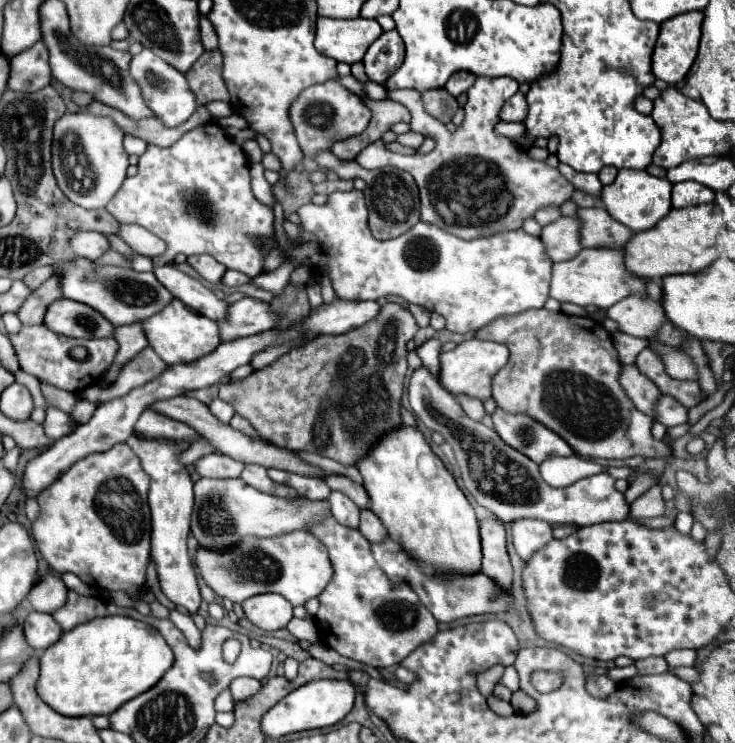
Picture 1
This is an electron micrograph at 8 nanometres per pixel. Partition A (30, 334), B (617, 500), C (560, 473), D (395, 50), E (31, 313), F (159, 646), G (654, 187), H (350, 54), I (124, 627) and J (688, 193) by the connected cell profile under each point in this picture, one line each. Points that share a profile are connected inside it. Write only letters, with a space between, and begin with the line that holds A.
A
B
C
D
E
F I
G
H
J

